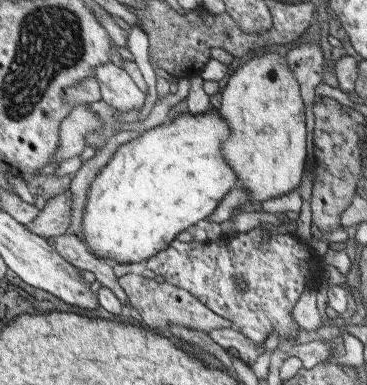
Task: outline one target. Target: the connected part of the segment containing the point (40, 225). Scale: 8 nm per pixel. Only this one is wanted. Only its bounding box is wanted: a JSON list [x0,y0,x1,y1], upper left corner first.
[24,191,71,238]

